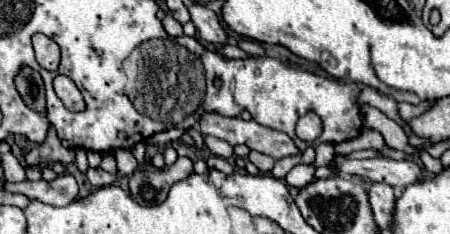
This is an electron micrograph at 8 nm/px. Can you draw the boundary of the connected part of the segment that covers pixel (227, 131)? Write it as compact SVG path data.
M204 112L198 120L198 128L204 136L208 134L216 136L220 140L226 140L232 146L246 144L250 150L268 154L274 160L284 156L294 156L300 152L288 134L260 126L254 120L246 122L240 116L226 118L214 112Z

